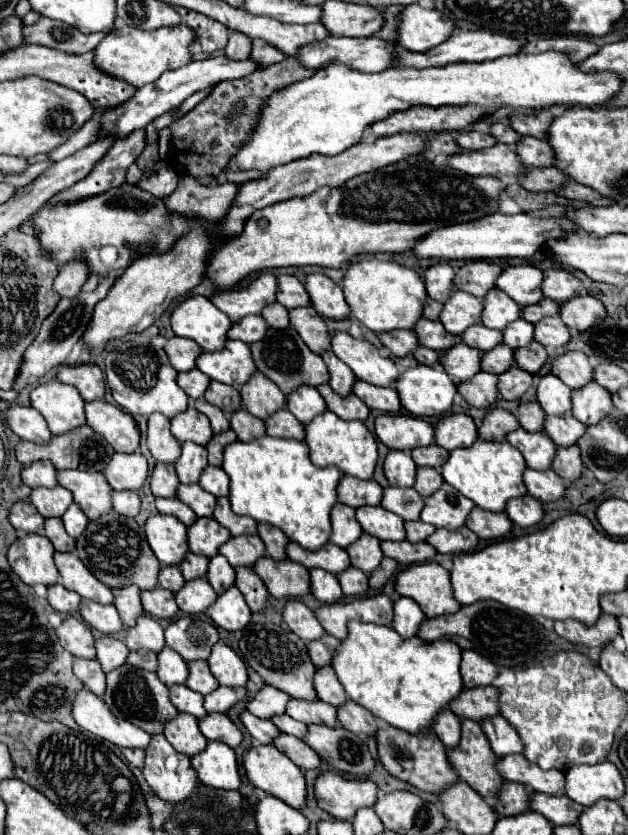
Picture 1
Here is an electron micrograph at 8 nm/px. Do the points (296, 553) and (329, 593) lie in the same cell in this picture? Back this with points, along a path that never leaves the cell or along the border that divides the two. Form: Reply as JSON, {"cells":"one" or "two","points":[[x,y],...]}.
{"cells":"two","points":[[309,570],[320,568],[324,571],[327,571],[328,573],[331,573],[332,575],[338,576]]}

